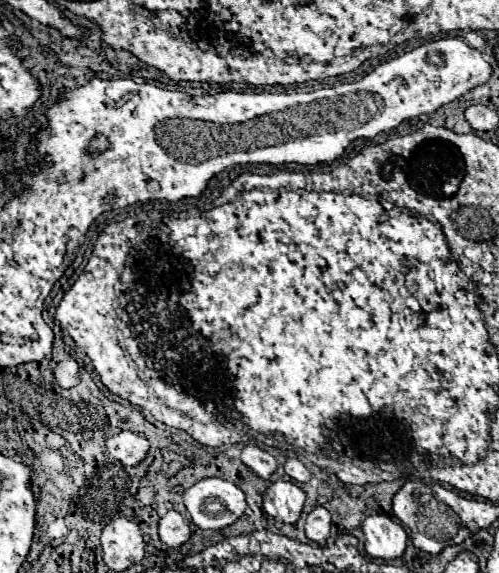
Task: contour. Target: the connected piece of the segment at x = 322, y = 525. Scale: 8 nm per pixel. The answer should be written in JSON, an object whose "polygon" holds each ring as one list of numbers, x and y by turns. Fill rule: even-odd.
{"polygon":[[316,506,306,516,306,536,316,544,326,544,330,534,330,512,322,506]]}

